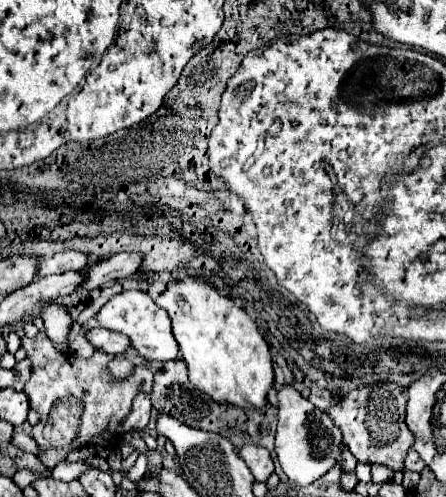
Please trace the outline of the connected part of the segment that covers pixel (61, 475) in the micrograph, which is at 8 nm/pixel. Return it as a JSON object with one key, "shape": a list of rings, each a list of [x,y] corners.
{"shape":[[[61,461],[53,467],[51,477],[59,479],[59,481],[73,481],[77,479],[81,473],[85,473],[85,469],[89,469],[85,463],[71,463],[71,461]]]}

